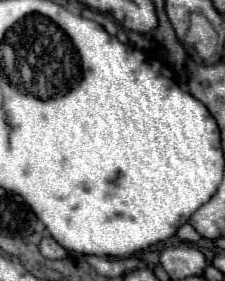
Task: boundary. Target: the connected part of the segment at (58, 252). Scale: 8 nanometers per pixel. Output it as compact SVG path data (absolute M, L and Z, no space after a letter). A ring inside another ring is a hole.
M45 236L41 242L39 242L39 250L45 258L51 258L51 260L61 260L61 258L67 258L67 250L63 246L59 246L51 236Z

